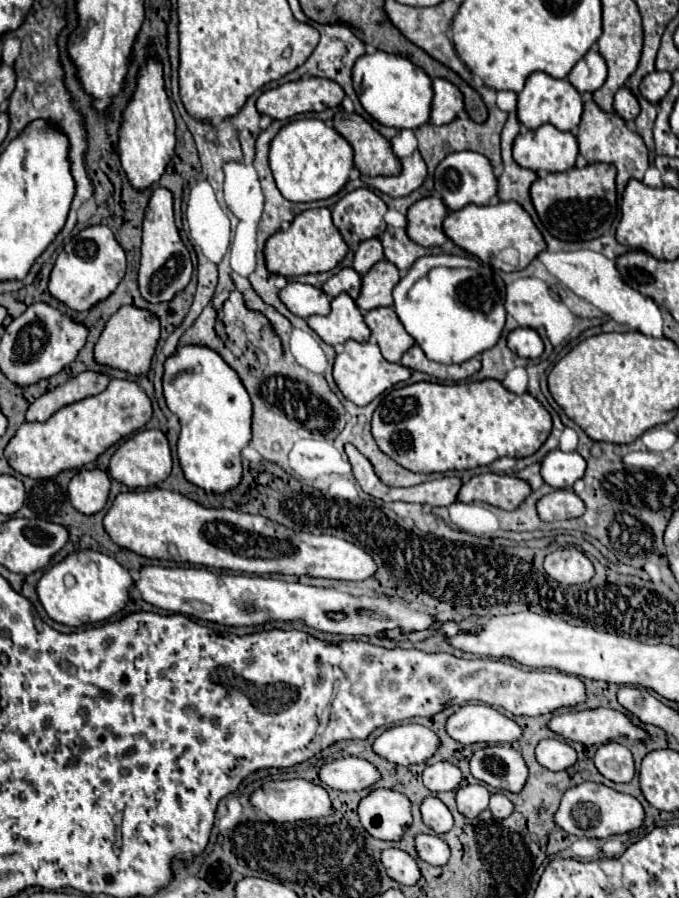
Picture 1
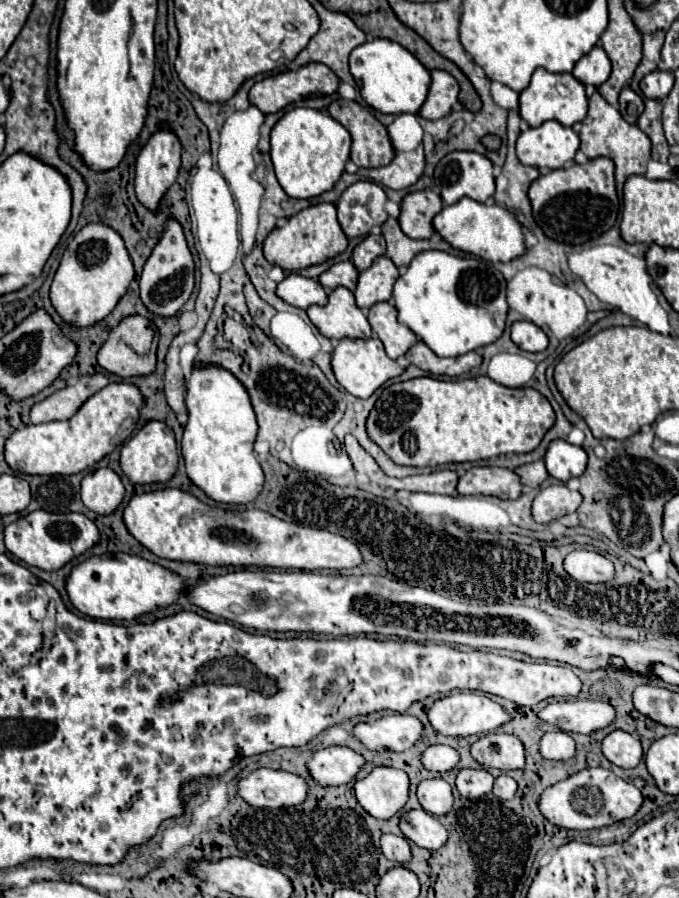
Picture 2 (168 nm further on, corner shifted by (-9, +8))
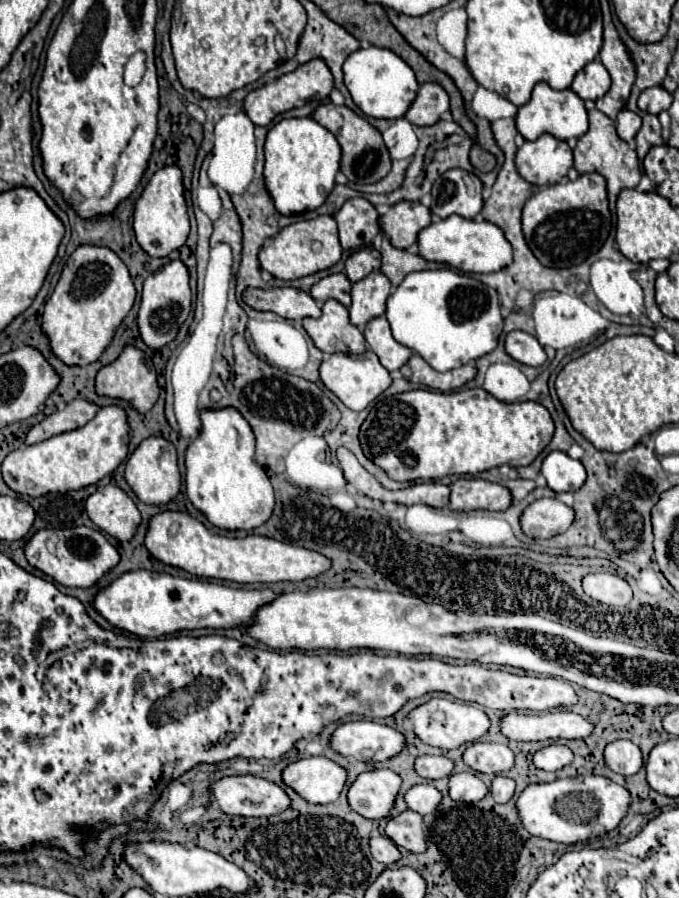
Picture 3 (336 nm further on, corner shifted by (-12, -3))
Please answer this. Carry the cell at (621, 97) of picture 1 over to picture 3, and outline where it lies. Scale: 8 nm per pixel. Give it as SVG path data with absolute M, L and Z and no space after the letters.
M623 109L619 115L617 115L617 133L623 141L633 141L637 131L641 127L641 117L629 109Z

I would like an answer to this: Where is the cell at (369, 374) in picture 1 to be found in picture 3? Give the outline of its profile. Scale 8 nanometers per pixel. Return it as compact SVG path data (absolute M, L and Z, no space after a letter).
M365 351L363 355L347 355L347 353L333 353L321 363L321 379L323 383L353 411L363 411L375 397L379 397L389 385L391 375L381 367L381 361L373 351Z

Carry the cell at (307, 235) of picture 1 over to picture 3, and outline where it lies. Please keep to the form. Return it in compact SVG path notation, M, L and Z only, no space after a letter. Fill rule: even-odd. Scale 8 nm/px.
M321 215L321 217L309 219L309 221L297 221L297 223L291 223L287 227L283 227L275 235L273 243L261 249L259 263L273 277L291 281L291 279L299 279L299 277L317 273L321 269L329 269L331 265L335 265L341 259L341 253L343 253L343 249L341 249L339 237L337 237L337 223L335 223L335 219L331 215ZM313 241L321 243L319 251L311 249Z

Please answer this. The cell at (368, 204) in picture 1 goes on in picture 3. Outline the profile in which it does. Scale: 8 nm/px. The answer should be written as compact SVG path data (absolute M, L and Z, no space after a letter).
M353 197L343 203L343 207L335 213L335 221L339 223L339 239L343 249L361 249L369 247L373 237L381 233L379 213L375 205L371 205L363 197Z

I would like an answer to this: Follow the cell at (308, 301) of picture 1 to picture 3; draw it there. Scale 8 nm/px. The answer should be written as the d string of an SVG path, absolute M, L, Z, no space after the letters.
M295 287L245 289L243 299L253 309L273 311L285 319L321 317L321 307L317 305L317 301L307 291L301 291Z

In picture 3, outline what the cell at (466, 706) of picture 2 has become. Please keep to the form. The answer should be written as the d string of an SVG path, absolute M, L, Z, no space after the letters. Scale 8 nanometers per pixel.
M437 693L433 699L429 699L425 705L413 709L409 713L409 719L413 721L413 729L417 733L417 737L433 747L441 747L441 749L457 749L461 745L467 743L475 743L479 741L491 727L489 717L485 715L485 711L481 711L479 707L465 703L459 699L454 699L451 695Z

